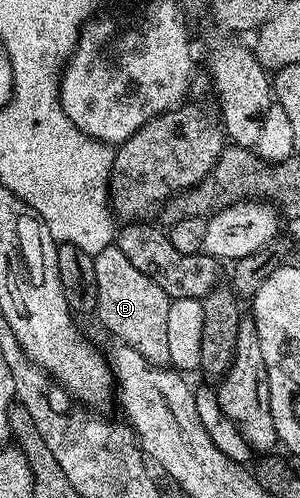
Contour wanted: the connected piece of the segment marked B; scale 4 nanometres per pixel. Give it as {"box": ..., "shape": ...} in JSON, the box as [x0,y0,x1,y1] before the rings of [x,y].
{"box":[94,244,172,366],"shape":[[[115,244],[106,246],[94,256],[94,271],[98,275],[98,303],[95,316],[100,316],[100,321],[113,333],[121,345],[129,345],[142,359],[152,365],[167,366],[170,362],[170,342],[166,340],[166,315],[170,315],[172,301]]]}

